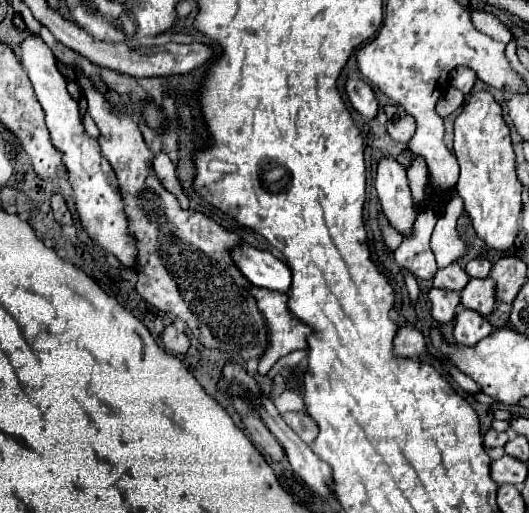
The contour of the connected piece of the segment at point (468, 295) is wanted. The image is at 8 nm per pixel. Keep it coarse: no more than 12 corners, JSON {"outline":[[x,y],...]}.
{"outline":[[471,278],[461,304],[489,316],[495,308],[495,280]]}

